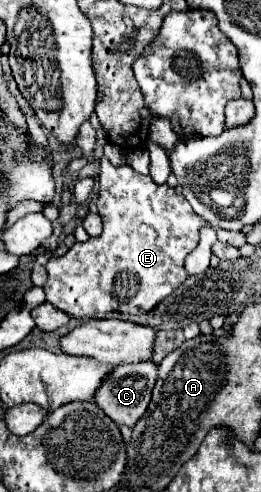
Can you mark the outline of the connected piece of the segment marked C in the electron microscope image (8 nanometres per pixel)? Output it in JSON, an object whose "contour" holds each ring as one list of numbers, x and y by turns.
{"contour":[[138,362,138,364,124,364,118,366,112,376,100,386,100,392,96,392,94,402,104,410,108,418,112,418,116,424,132,426,136,420,140,420,142,412,148,408,148,400,152,396,152,388,156,384,156,364,154,362]]}

